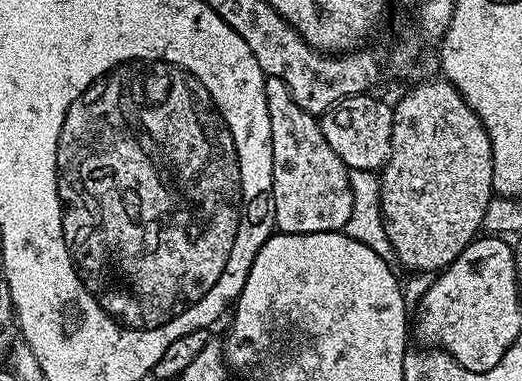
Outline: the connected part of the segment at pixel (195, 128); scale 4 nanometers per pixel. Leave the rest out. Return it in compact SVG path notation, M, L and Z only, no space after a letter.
M131 54L131 58L119 58L119 62L111 62L107 70L99 70L71 102L67 102L67 110L63 110L63 118L59 118L59 134L55 134L55 202L59 202L59 238L63 238L63 250L67 250L67 263L71 266L71 274L75 274L75 282L79 282L79 290L91 298L95 310L115 326L115 330L123 330L123 334L155 334L155 330L163 330L171 326L175 318L183 318L187 310L195 310L215 286L219 286L219 278L223 278L223 270L227 270L227 262L231 262L231 250L235 250L235 242L239 239L239 229L243 227L243 217L247 210L247 194L243 190L243 158L239 158L239 142L235 142L235 130L231 130L231 122L227 122L227 114L223 114L223 106L215 102L215 94L211 94L211 86L191 70L191 66L183 66L183 62L171 62L171 58L159 58L159 54Z

